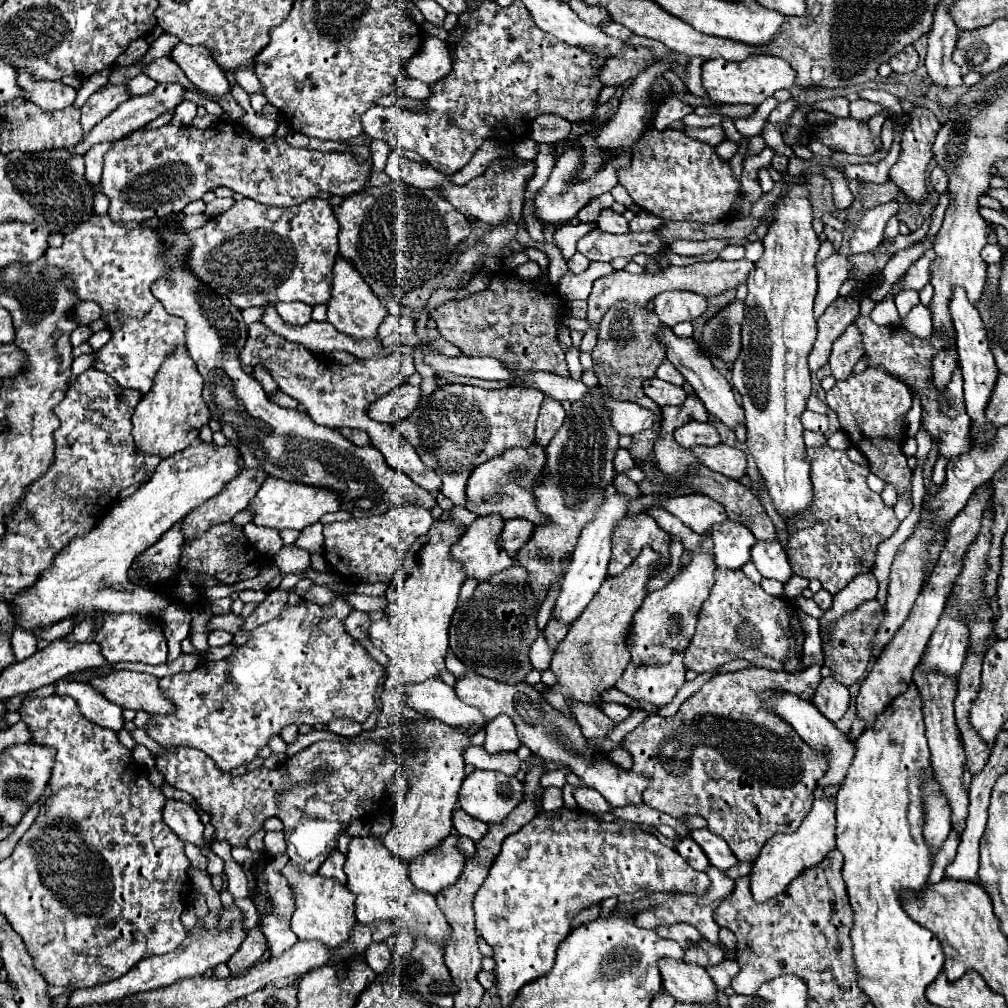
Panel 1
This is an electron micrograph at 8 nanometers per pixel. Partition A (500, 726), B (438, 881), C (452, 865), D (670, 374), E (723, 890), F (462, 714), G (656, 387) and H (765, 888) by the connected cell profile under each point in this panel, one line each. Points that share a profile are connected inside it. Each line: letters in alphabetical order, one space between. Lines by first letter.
A
B C
D
E
F
G
H

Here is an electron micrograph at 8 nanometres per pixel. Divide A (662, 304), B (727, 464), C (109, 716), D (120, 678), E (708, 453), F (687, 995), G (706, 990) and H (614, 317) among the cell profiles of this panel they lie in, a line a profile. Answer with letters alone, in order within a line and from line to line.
A
B E
C
D
F G
H

